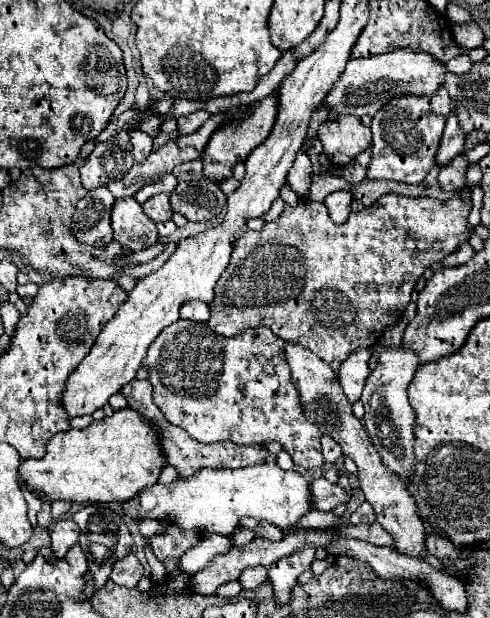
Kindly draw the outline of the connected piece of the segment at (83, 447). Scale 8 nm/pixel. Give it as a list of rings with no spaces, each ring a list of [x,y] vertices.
[[[124,408],[114,412],[110,418],[94,420],[84,430],[66,430],[58,432],[50,438],[46,456],[42,458],[28,458],[22,460],[18,470],[20,484],[30,490],[32,494],[38,494],[44,498],[46,504],[66,500],[66,502],[110,502],[110,500],[128,500],[138,494],[144,486],[152,486],[158,482],[158,474],[164,468],[164,456],[158,444],[158,438],[154,438],[156,432],[152,432],[152,426],[144,422],[132,408]]]

